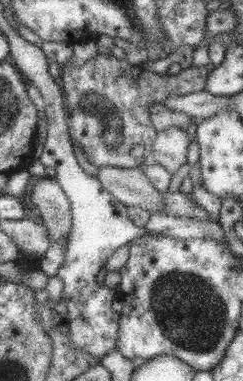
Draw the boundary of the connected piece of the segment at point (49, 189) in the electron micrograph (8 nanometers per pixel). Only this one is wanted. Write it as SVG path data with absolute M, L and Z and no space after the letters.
M40 177L40 180L32 186L30 202L40 213L40 220L42 220L42 226L44 226L46 233L48 233L47 237L49 238L49 241L57 242L57 240L61 240L61 238L66 238L67 245L67 238L70 235L70 227L72 227L70 204L56 180L53 177Z

